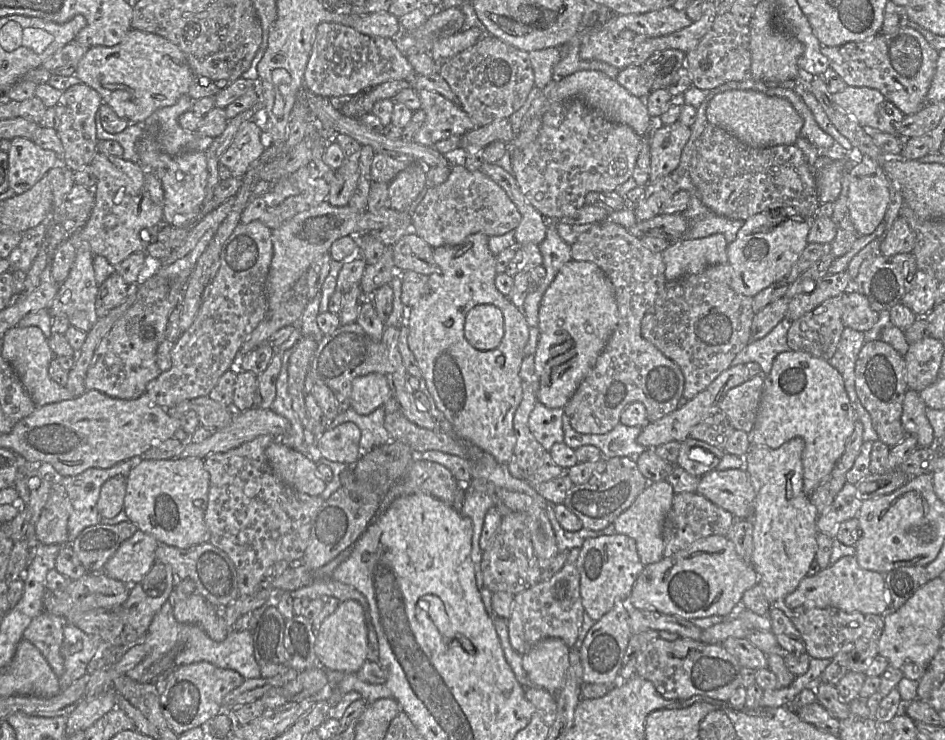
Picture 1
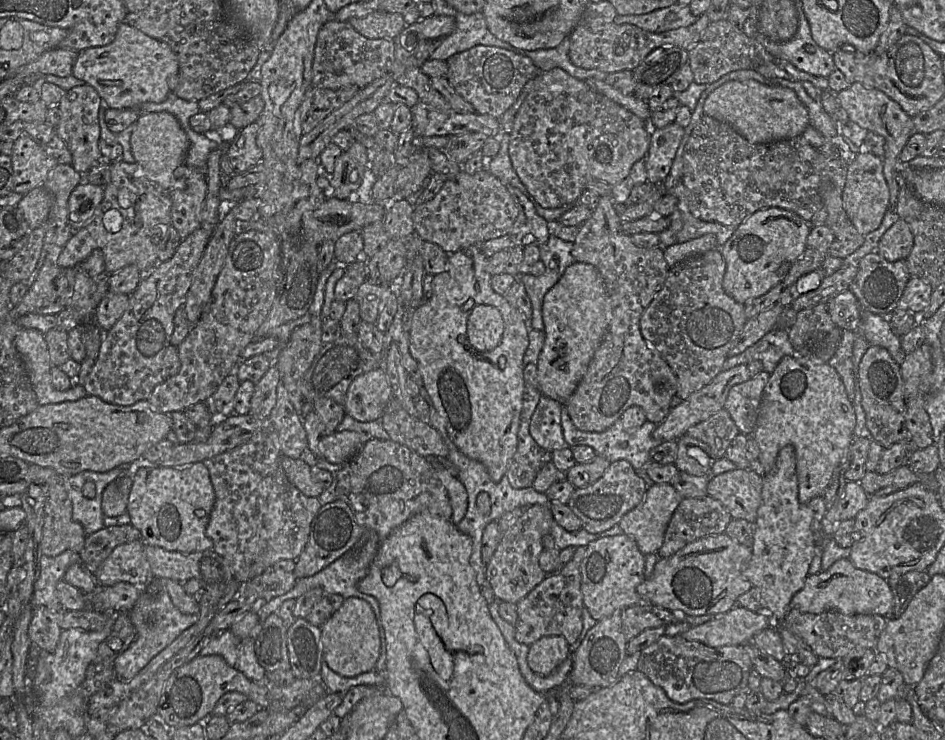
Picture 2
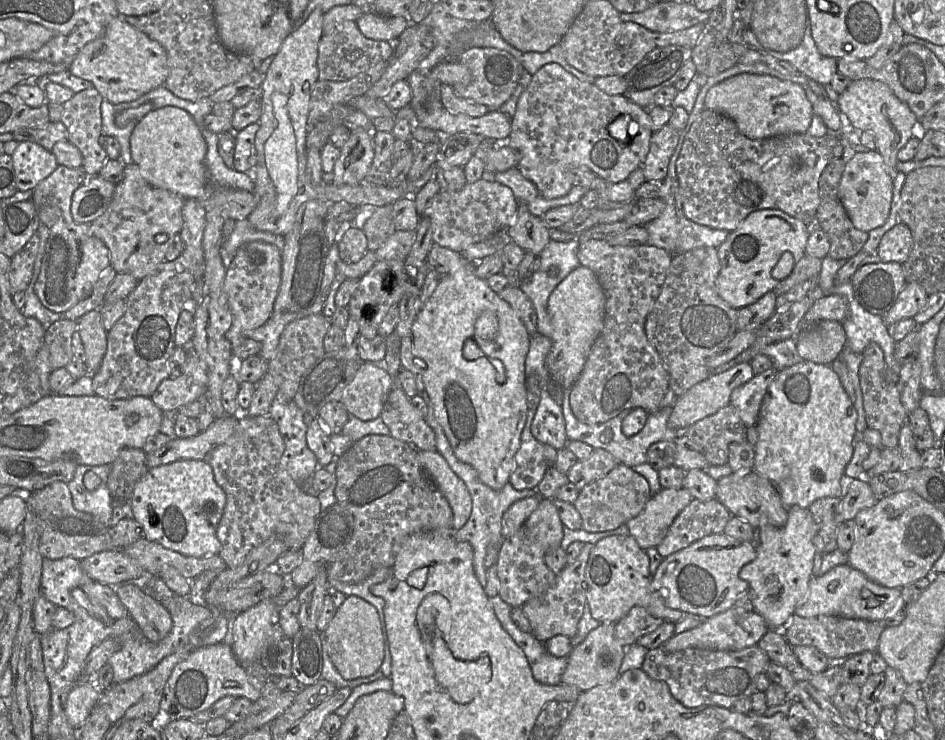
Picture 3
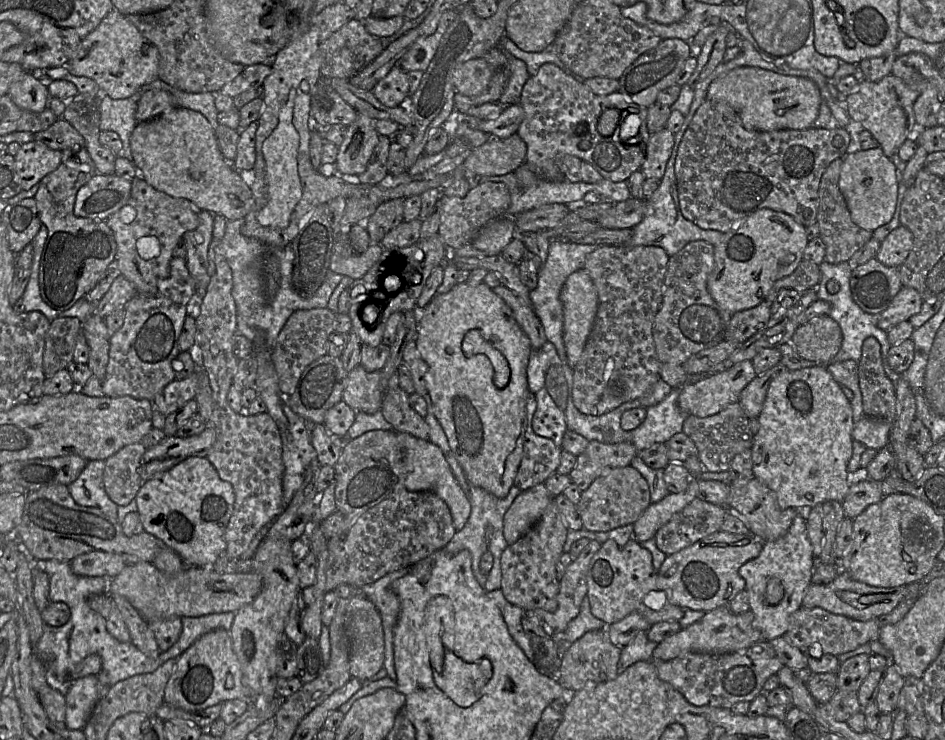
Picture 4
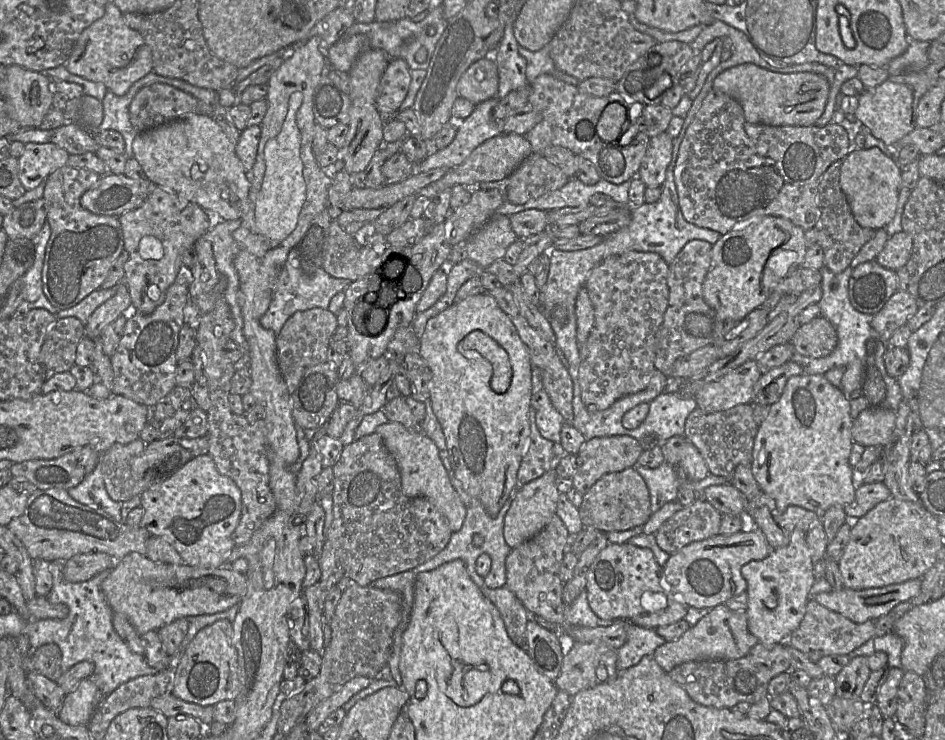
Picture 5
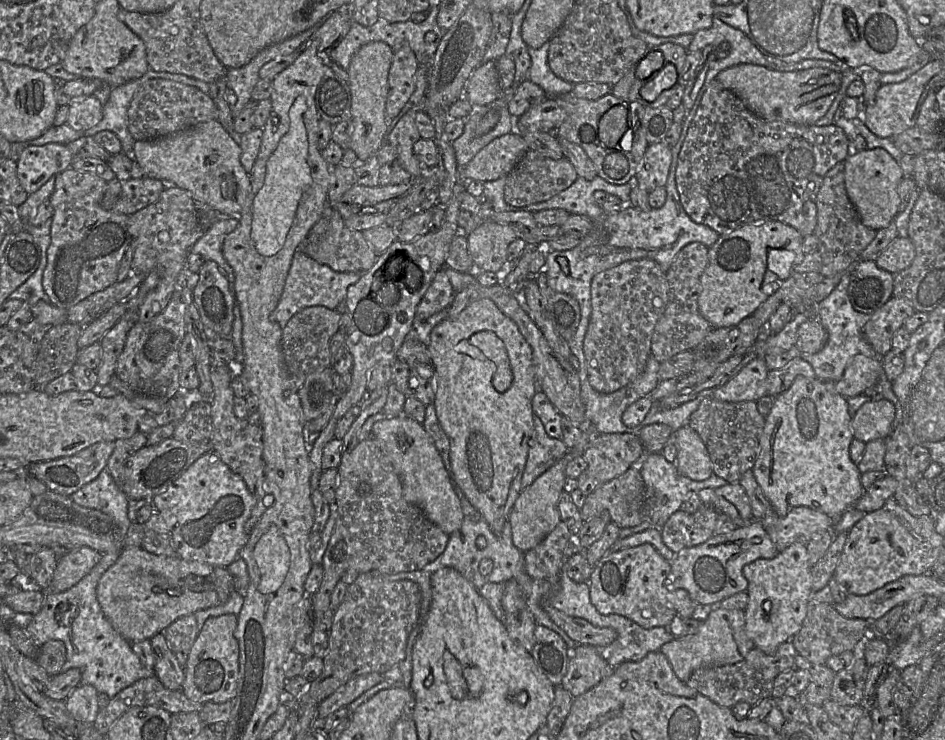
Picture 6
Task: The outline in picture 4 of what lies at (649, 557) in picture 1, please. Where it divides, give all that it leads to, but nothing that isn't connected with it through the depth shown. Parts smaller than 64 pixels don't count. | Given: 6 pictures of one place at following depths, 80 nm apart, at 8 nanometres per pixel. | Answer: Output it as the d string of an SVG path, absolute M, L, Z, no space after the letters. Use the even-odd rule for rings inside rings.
M691 477L683 493L670 493L657 503L651 503L633 524L633 539L642 543L655 538L657 531L676 513L682 511L698 492L698 480Z

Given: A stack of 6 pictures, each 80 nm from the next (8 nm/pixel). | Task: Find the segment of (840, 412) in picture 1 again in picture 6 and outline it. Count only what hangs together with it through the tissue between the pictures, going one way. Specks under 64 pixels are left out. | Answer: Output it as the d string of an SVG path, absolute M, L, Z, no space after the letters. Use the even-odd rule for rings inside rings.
M797 377L790 388L775 399L765 418L759 452L752 472L777 515L785 517L792 508L804 506L831 518L838 518L853 507L865 489L861 484L862 474L850 457L850 445L854 436L848 402L835 390L835 384L818 378Z

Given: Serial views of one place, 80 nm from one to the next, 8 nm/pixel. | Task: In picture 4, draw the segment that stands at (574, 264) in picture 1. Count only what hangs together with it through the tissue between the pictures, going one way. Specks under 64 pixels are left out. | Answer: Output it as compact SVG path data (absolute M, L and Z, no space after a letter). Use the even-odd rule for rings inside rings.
M580 269L567 278L562 288L560 299L563 304L563 340L567 363L574 368L583 353L598 311L596 288L585 269Z

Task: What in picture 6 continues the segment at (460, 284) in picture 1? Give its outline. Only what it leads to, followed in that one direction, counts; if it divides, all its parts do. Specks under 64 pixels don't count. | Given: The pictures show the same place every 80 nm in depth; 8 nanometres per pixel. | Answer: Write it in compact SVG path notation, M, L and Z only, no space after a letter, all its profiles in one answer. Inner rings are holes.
M487 298L470 303L455 319L444 319L431 331L427 347L434 369L437 418L450 443L449 457L457 485L469 502L483 515L491 531L499 536L521 489L521 478L527 461L529 440L533 432L532 398L538 389L532 359L532 349L520 333L515 322L503 314ZM482 330L494 332L504 343L513 380L511 386L499 393L492 385L496 365L483 352L471 345L468 338Z

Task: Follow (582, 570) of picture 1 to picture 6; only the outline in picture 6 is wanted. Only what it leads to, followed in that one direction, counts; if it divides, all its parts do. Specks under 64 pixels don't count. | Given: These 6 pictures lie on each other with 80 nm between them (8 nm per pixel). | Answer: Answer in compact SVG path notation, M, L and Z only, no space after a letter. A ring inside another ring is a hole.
M651 544L609 552L597 562L589 578L591 603L602 615L622 615L645 629L666 627L676 616L692 618L692 614L699 604L691 599L686 590L671 589L668 586L670 572L671 562L665 560Z

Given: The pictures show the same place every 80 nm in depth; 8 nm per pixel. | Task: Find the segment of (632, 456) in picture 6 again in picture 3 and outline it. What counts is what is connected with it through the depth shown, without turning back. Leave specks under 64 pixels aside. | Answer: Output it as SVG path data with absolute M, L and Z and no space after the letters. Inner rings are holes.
M594 448L585 460L578 460L566 473L566 476L577 490L604 477L620 462L608 451Z

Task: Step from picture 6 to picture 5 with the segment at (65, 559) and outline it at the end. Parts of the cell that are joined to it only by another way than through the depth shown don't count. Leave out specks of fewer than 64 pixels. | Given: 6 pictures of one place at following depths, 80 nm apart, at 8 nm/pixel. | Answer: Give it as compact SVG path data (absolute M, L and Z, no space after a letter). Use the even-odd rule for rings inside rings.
M102 552L77 554L63 562L63 575L68 582L83 582L104 570L111 570L115 563L111 556Z

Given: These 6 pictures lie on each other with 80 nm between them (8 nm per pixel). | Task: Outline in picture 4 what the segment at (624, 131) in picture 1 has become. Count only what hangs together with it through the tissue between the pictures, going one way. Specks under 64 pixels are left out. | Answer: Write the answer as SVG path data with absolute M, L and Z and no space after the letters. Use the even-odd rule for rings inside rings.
M545 63L525 83L519 104L524 110L524 119L516 133L527 145L525 163L539 179L565 180L555 164L558 154L578 157L591 164L604 179L612 182L626 181L632 173L641 169L651 135L647 127L647 108L633 103L619 91L606 96L596 95L583 82L565 74L555 64ZM608 108L626 110L628 115L637 115L640 119L637 136L623 141L618 130L611 136L602 136L597 125L601 114Z

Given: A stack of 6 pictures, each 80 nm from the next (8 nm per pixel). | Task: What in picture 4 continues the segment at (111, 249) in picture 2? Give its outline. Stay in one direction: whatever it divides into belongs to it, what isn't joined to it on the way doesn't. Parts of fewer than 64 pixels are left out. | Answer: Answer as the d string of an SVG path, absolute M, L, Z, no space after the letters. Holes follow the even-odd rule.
M136 176L131 181L131 194L127 205L135 210L135 219L125 223L118 211L105 221L116 239L117 252L114 260L118 261L121 274L133 284L137 294L152 297L157 293L158 282L170 275L174 248L186 232L198 227L198 214L202 210L187 199L175 198L156 190L141 176Z

